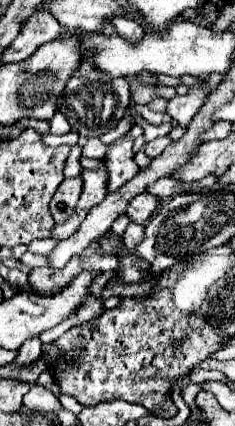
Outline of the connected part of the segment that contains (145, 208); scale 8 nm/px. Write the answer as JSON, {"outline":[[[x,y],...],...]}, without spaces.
{"outline":[[[139,193],[137,197],[133,197],[125,209],[125,215],[133,221],[133,223],[139,223],[139,225],[145,225],[147,219],[155,213],[159,205],[159,197],[151,197],[147,193]]]}

